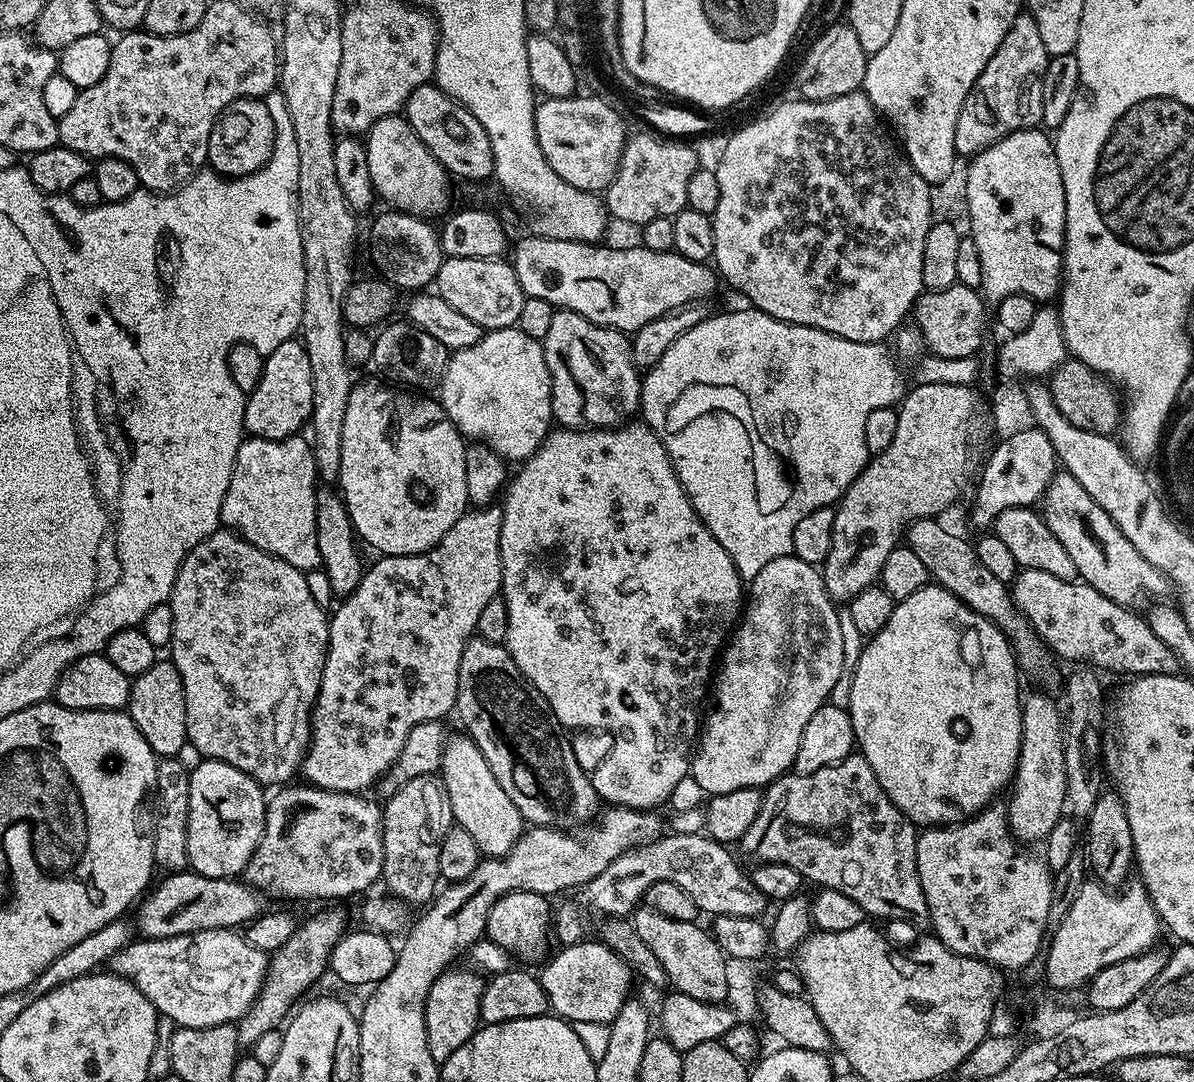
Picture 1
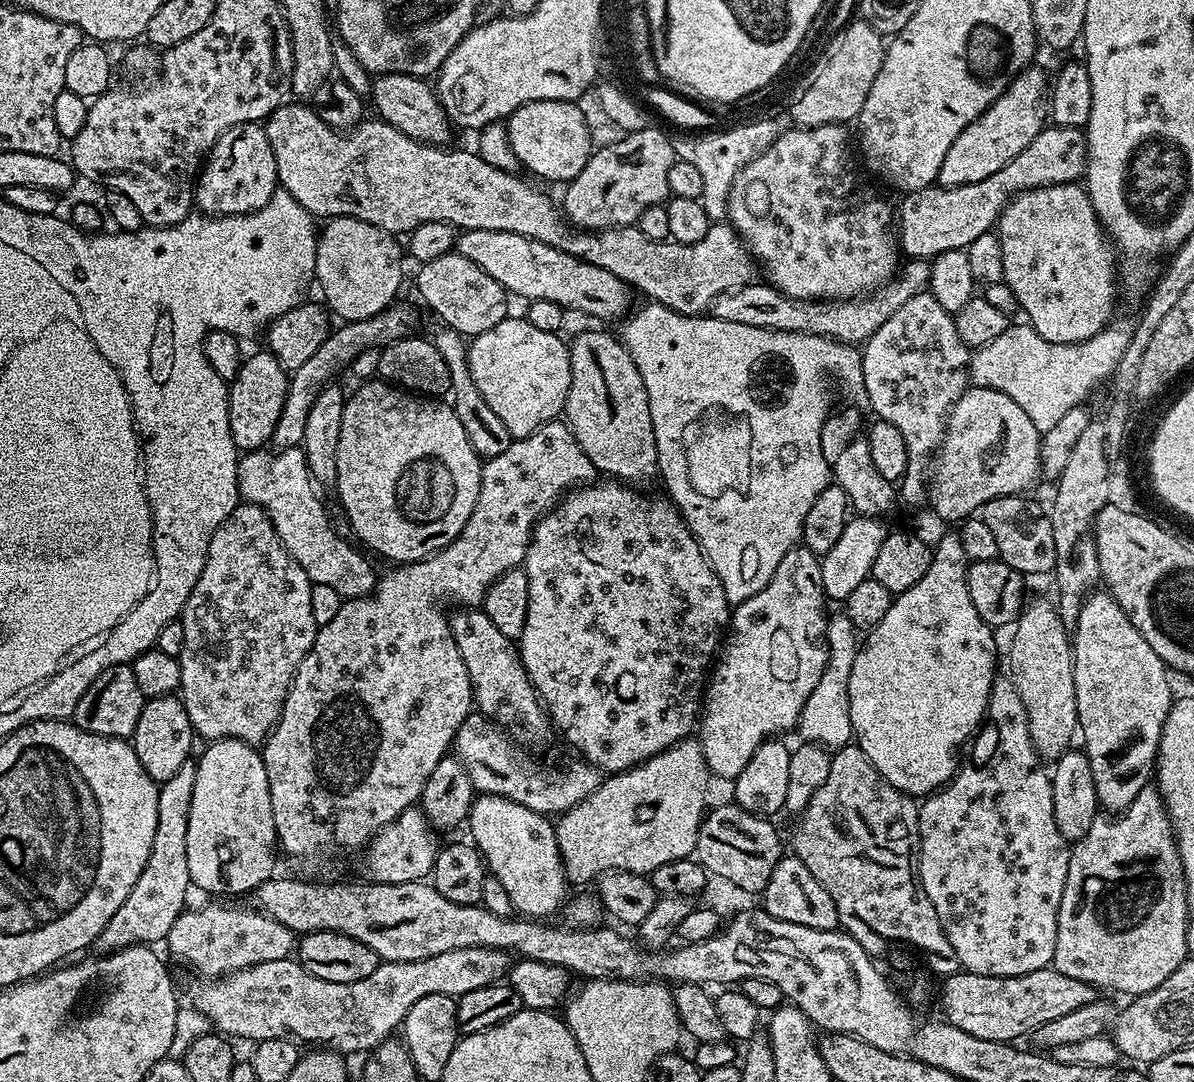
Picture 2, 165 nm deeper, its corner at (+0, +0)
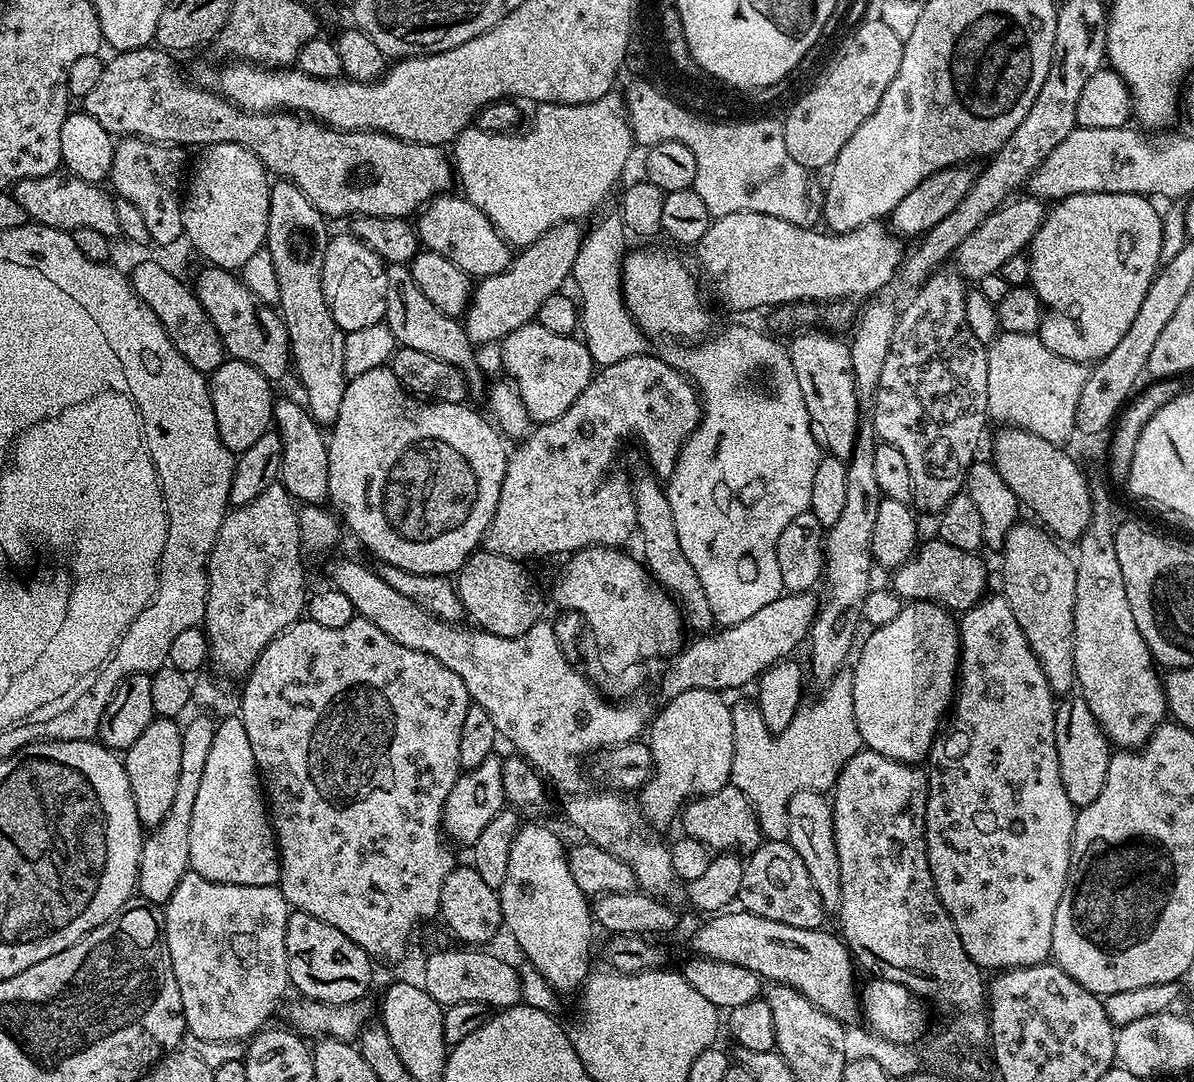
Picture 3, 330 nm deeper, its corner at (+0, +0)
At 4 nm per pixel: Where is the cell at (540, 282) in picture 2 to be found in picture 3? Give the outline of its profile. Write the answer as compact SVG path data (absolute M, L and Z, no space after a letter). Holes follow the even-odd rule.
M452 195L434 197L415 217L414 227L421 245L427 251L442 254L442 258L454 262L470 278L496 276L505 272L514 255L508 241L503 240L490 218L486 218L486 214L478 210L478 206L465 200L463 195Z

